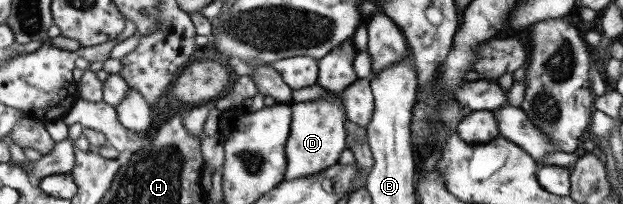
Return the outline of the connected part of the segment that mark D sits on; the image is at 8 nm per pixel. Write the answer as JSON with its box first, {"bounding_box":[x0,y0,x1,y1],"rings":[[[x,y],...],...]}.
{"bounding_box":[283,90,345,179],"rings":[[[325,90],[323,98],[309,100],[304,102],[290,102],[291,106],[291,123],[289,123],[289,134],[285,141],[285,172],[283,179],[299,178],[315,173],[319,173],[327,167],[338,163],[339,154],[345,150],[345,109],[341,101],[340,93],[333,93]]]}

